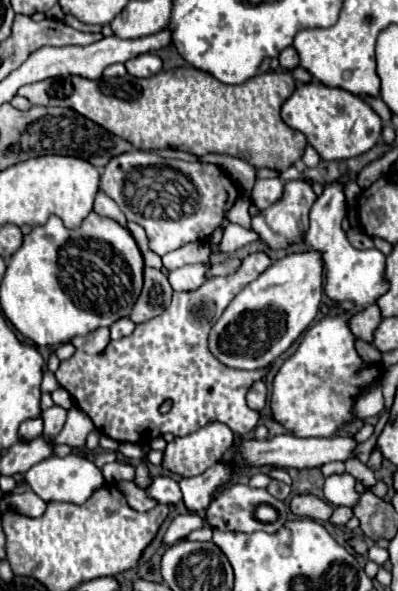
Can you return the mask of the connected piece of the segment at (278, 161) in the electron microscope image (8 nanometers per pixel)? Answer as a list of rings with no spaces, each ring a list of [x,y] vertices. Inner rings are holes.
[[[184,67],[182,71],[160,71],[148,79],[132,75],[112,77],[110,81],[90,81],[78,75],[44,79],[20,87],[18,95],[26,97],[32,105],[68,107],[144,151],[172,147],[192,155],[226,153],[240,157],[254,167],[282,171],[294,165],[306,147],[306,137],[280,119],[280,107],[292,95],[294,87],[294,77],[286,71],[268,71],[254,75],[240,85],[224,85],[210,73]]]

